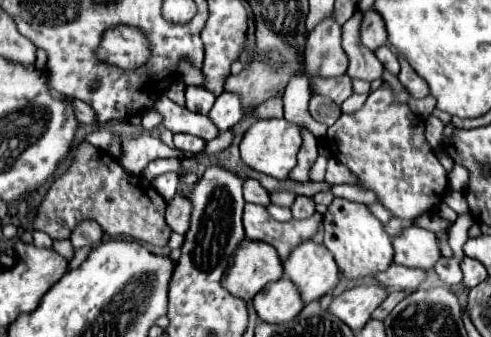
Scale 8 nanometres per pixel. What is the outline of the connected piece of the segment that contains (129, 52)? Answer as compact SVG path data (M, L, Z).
M117 26L109 30L99 46L99 58L113 62L115 66L135 68L147 60L147 38L135 28Z

